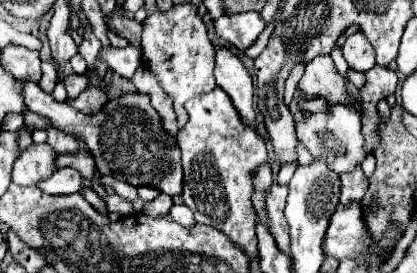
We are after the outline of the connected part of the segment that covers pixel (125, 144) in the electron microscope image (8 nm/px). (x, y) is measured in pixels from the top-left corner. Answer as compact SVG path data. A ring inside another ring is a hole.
M19 80L21 94L27 108L39 116L45 116L53 122L55 128L65 130L69 134L81 136L87 148L93 152L97 168L101 174L113 176L117 180L129 182L133 186L153 186L159 188L163 194L173 196L181 194L183 170L181 170L181 154L173 140L163 132L161 118L149 104L147 94L125 94L115 100L109 100L95 116L85 116L65 102L55 102L51 94L43 92L35 82Z

